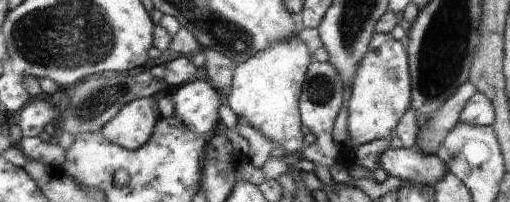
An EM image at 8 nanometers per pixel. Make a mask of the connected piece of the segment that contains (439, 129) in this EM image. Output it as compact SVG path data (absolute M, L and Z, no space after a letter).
M467 81L462 87L457 88L454 95L451 95L450 100L442 105L442 108L436 113L433 118L428 120L428 123L421 130L422 133L417 136L416 143L419 151L423 153L436 153L440 143L445 139L446 134L460 121L461 113L468 103L470 98L473 98L478 93L476 85Z

